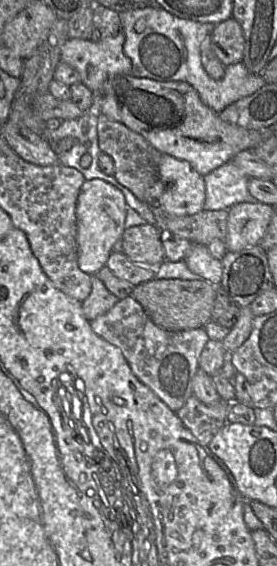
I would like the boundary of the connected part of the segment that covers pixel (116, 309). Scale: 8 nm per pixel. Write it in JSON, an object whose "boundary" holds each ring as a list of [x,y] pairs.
{"boundary":[[[131,296],[119,301],[104,315],[91,321],[95,334],[121,350],[134,375],[172,411],[178,411],[193,395],[192,383],[199,370],[199,356],[210,340],[204,327],[167,331],[148,317]]]}

